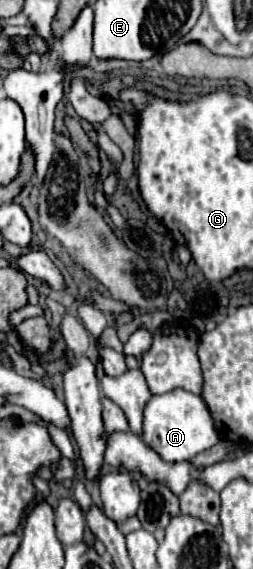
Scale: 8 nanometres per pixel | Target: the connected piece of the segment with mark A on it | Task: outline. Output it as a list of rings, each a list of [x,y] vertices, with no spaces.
[[[173,389],[167,395],[153,395],[147,403],[143,415],[143,441],[167,461],[189,461],[197,453],[213,447],[219,435],[203,399],[185,389]]]

